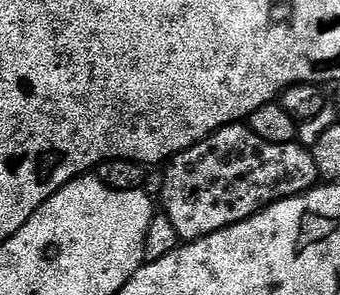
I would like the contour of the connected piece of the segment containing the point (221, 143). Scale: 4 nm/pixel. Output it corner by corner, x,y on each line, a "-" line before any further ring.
242,123
214,131
207,139
174,156
164,170
160,211
172,221
182,241
203,239
251,219
271,203
309,191
320,179
311,148
297,141
272,145

